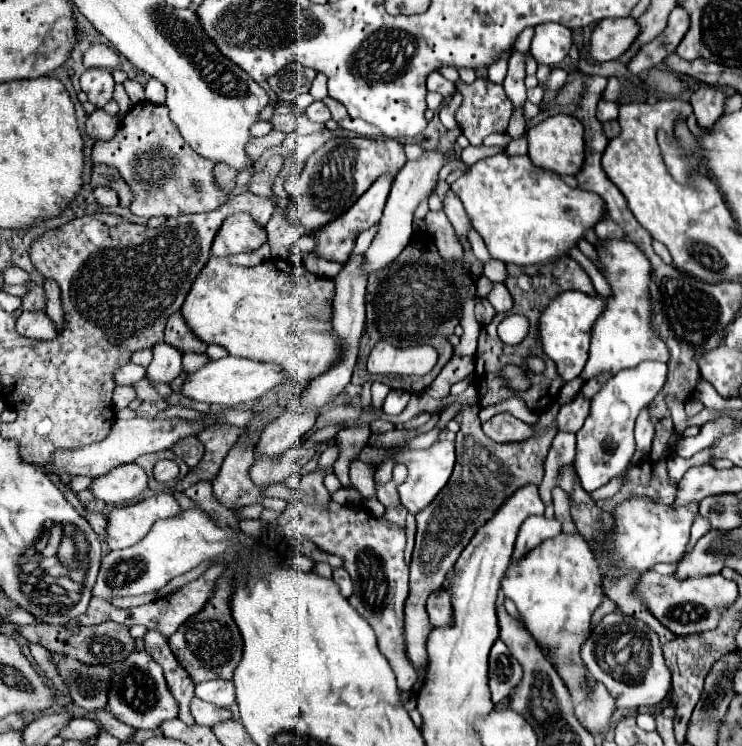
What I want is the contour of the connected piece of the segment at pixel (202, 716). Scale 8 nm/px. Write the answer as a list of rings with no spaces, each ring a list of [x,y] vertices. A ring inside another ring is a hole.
[[[194,698],[194,702],[192,702],[190,708],[192,708],[192,716],[194,716],[194,720],[196,720],[198,726],[214,728],[220,722],[226,722],[226,720],[234,718],[234,714],[228,708],[218,708],[214,704],[206,704],[200,698]]]

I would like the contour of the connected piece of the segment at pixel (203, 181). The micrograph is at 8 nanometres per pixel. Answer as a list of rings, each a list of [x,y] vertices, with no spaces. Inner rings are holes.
[[[140,102],[140,104],[132,106],[132,110],[120,122],[116,134],[110,140],[98,140],[94,144],[92,162],[114,166],[122,174],[122,178],[128,182],[130,190],[134,192],[134,202],[130,204],[130,212],[136,216],[142,216],[142,218],[154,218],[154,216],[174,218],[180,214],[212,212],[216,208],[220,208],[222,204],[226,204],[226,200],[228,200],[228,194],[222,192],[222,188],[216,184],[214,174],[212,174],[216,162],[206,160],[200,154],[196,154],[194,150],[190,150],[190,146],[186,146],[186,142],[182,142],[182,136],[178,134],[178,128],[174,126],[174,122],[170,122],[166,106],[156,106],[152,102]],[[194,184],[200,184],[200,188],[196,190]]]

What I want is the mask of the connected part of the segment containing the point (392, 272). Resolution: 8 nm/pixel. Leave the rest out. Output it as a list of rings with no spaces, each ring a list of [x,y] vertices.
[[[418,232],[412,242],[402,250],[402,254],[378,270],[370,274],[366,288],[366,334],[360,340],[358,364],[368,360],[370,350],[378,340],[388,340],[394,346],[416,346],[416,344],[432,344],[438,350],[438,364],[434,370],[422,378],[390,378],[392,388],[402,388],[406,392],[424,392],[432,380],[440,374],[444,364],[452,358],[448,334],[454,334],[454,328],[462,318],[462,300],[458,288],[454,284],[454,274],[450,272],[450,264],[438,254],[430,234]]]

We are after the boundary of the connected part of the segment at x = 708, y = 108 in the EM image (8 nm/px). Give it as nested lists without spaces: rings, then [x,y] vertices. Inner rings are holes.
[[[700,86],[690,96],[690,104],[694,108],[694,116],[700,128],[712,128],[724,110],[726,94],[714,86]]]

